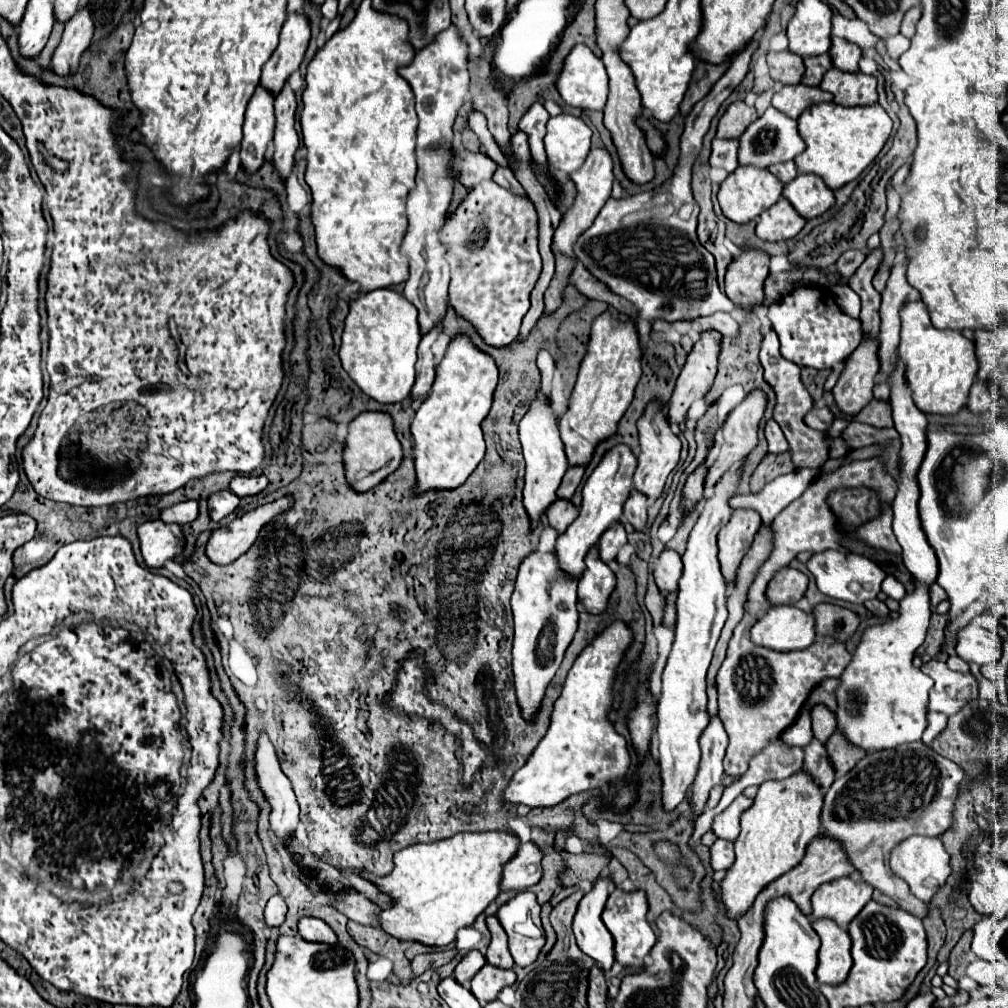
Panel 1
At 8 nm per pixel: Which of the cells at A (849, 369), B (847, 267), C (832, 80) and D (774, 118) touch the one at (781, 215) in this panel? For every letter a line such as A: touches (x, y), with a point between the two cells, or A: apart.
A: apart
B: apart
C: apart
D: apart

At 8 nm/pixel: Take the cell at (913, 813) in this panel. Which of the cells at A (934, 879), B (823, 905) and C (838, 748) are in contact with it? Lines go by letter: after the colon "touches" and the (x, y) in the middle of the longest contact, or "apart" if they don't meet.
A: touches (898, 876)
B: touches (868, 883)
C: touches (854, 765)

